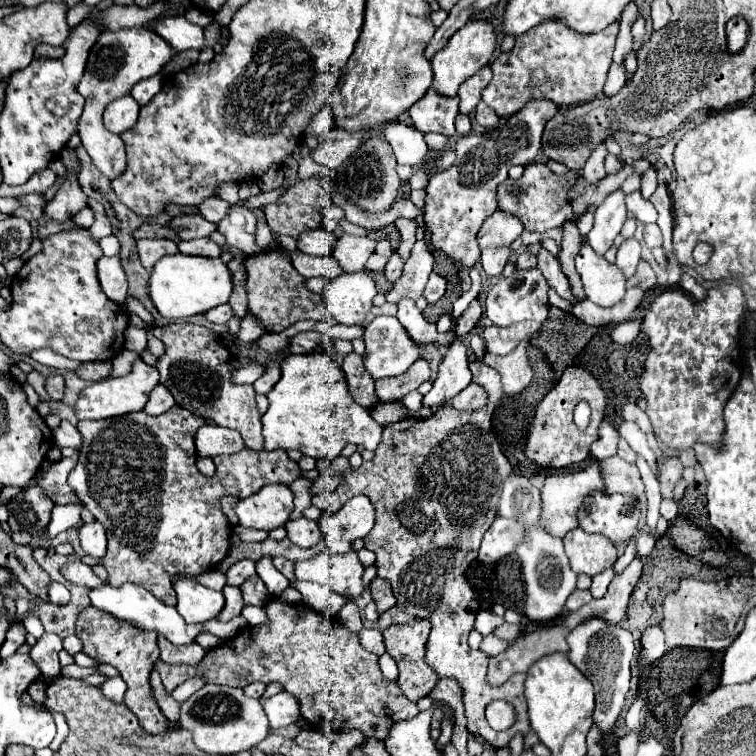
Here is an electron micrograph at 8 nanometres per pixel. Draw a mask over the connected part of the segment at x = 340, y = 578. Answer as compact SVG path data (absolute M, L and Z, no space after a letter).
M329 550L317 554L311 560L295 562L297 580L317 582L329 590L345 596L347 600L357 598L363 592L363 566L355 552L329 554Z

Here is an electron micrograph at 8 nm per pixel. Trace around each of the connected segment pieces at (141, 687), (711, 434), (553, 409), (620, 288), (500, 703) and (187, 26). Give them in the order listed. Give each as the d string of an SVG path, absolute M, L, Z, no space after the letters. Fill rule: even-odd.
M95 606L85 608L77 622L77 636L83 642L83 652L95 658L99 664L111 664L119 670L121 678L127 684L125 692L125 706L139 718L139 724L149 734L165 732L167 718L161 714L149 686L149 674L153 670L153 662L159 658L159 646L157 646L157 634L153 630L143 630L139 626L133 626L125 620L113 618L111 614L97 610Z
M723 284L709 290L703 302L687 296L681 290L663 292L643 316L643 332L649 336L651 352L647 356L647 370L641 382L641 392L647 400L647 416L657 438L675 450L691 448L695 442L719 446L725 432L723 406L737 388L741 376L741 346L739 330L747 314L743 290L735 284Z
M569 366L553 390L545 394L539 402L533 424L525 442L525 456L531 464L539 468L565 468L571 464L579 464L589 456L589 446L598 436L598 429L605 418L607 406L605 391L599 386L599 381L586 369L579 366ZM579 402L587 402L591 406L591 420L585 430L577 430L573 422L573 410Z
M583 244L575 258L577 274L581 276L587 298L599 306L615 306L625 296L627 278L623 272L597 256L589 244Z
M495 700L487 706L487 722L489 726L493 726L493 730L501 730L501 728L511 728L515 724L515 708L505 702L505 700Z
M173 16L173 18L161 18L159 22L155 22L153 30L165 40L169 42L169 46L173 46L175 52L183 52L183 50L191 50L203 48L203 28L197 24L191 24L189 20L185 20L185 16Z

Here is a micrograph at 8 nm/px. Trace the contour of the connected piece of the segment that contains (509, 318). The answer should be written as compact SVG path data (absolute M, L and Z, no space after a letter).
M539 268L515 270L509 278L499 278L497 284L489 290L487 300L485 300L485 314L497 326L509 326L509 324L523 322L523 320L545 322L547 310L549 310L547 290L549 290L549 284Z

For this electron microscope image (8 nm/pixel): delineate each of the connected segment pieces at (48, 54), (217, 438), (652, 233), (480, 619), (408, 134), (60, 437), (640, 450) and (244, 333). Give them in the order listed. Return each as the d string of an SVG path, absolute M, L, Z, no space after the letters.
M41 44L37 46L35 50L35 58L61 58L65 54L63 48L57 48L57 46L49 46L49 44Z
M205 424L197 430L195 446L199 456L223 456L223 454L237 454L245 448L245 442L237 430Z
M647 224L645 226L645 244L649 248L661 248L663 240L661 240L661 230L657 224Z
M479 612L477 614L477 622L475 622L475 630L479 632L479 634L483 634L483 636L489 636L497 626L501 626L505 622L505 618L503 616L497 616L497 614L493 614L493 612Z
M389 122L383 130L387 142L395 150L397 160L409 160L409 166L419 166L427 160L427 144L423 140L423 132L405 126L401 122Z
M63 420L57 430L53 430L53 438L55 438L57 446L81 448L81 434L79 434L79 430L73 424L69 424L67 420Z
M624 421L619 426L618 432L637 454L647 460L647 464L649 464L649 466L653 468L653 472L655 472L655 470L657 470L655 454L650 450L646 436L639 430L638 425L631 421Z
M247 312L245 318L241 318L241 330L239 330L237 338L243 342L255 342L263 334L265 334L263 324L251 312Z

